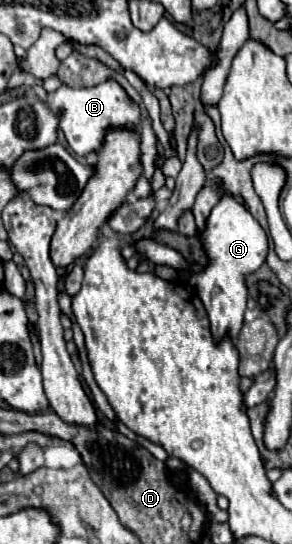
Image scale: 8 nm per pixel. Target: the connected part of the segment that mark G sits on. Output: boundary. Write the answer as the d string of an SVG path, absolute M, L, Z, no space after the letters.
M223 195L221 201L213 207L211 221L223 223L223 225L207 225L207 229L201 233L201 241L207 249L211 263L205 267L203 273L193 275L191 283L207 309L213 341L219 343L225 337L235 341L241 331L243 313L247 307L245 275L257 271L265 263L269 241L263 227L257 223L257 219L253 219L253 215L231 195Z

